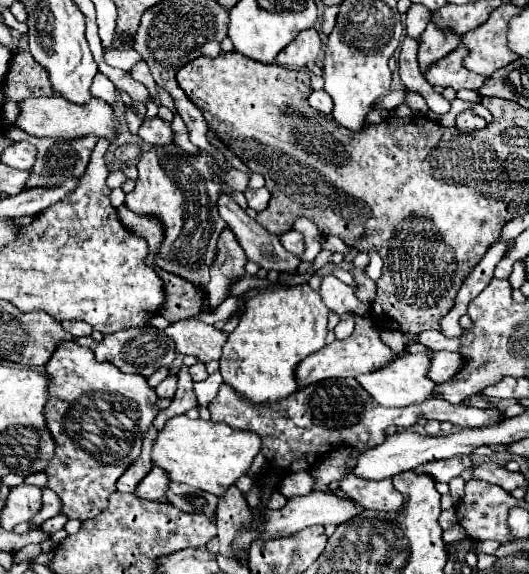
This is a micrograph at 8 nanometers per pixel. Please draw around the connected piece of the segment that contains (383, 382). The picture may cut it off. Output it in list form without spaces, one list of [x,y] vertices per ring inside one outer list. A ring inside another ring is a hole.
[[[405,353],[397,355],[395,361],[389,361],[385,367],[379,367],[373,373],[365,373],[357,377],[357,383],[383,407],[407,407],[411,403],[421,403],[431,399],[431,391],[435,383],[427,379],[427,369],[429,369],[429,357],[427,353]]]

